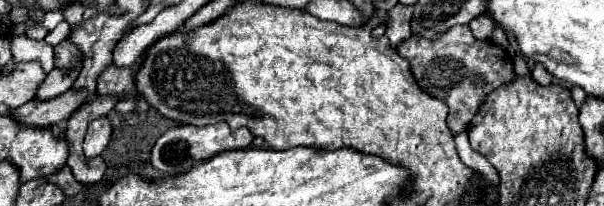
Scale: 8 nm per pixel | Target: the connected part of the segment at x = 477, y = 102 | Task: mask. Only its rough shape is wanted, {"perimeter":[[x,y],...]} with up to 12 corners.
{"perimeter":[[468,25],[398,53],[418,87],[468,131],[492,89],[516,77],[512,57]]}

